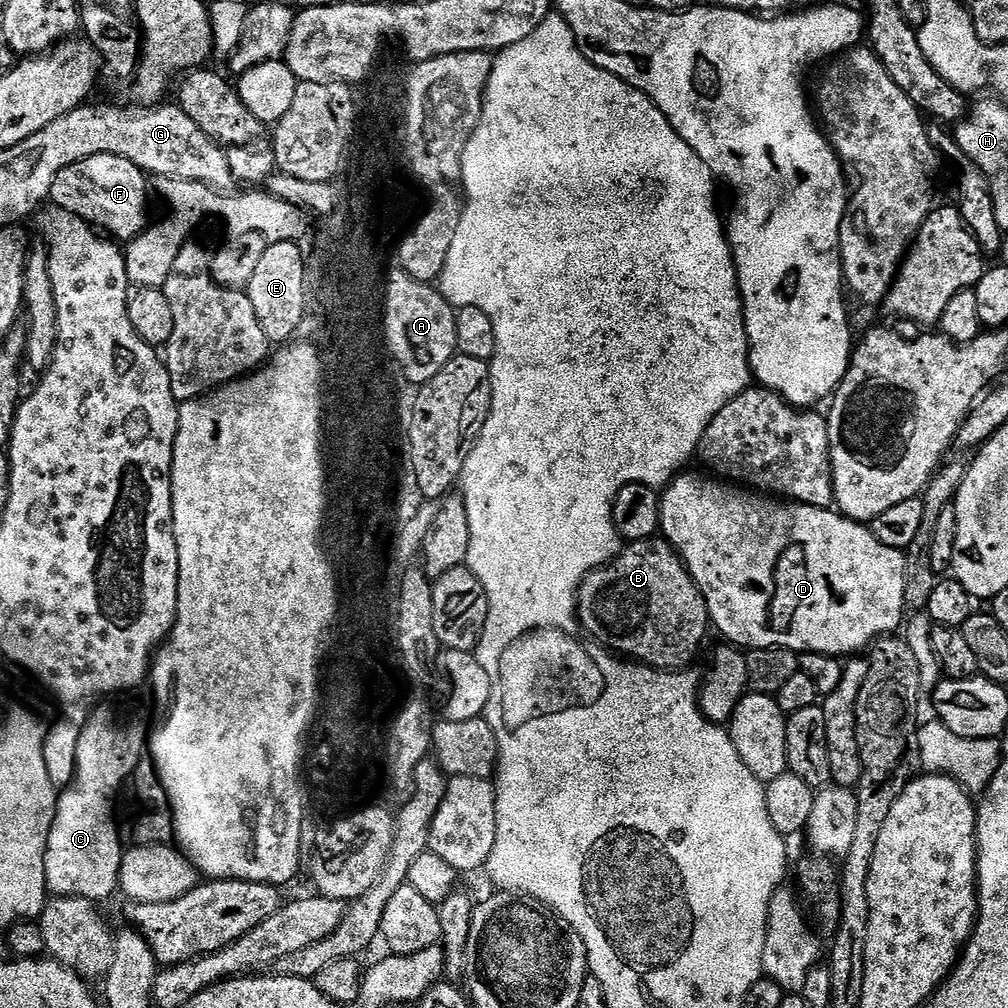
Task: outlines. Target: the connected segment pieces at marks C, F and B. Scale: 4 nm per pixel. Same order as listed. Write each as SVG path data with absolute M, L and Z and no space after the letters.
M104 704L85 723L78 738L76 755L76 773L71 784L59 793L56 801L54 822L46 842L46 882L52 896L81 896L87 900L103 902L117 895L120 886L120 867L125 849L122 844L122 832L116 829L116 816L112 813L112 799L116 791L125 787L128 776L146 756L146 728L132 712L123 712L120 708L111 708Z
M94 154L94 158L82 158L82 162L74 162L66 166L66 170L62 170L58 178L54 178L50 200L55 207L70 210L70 214L82 218L97 230L103 230L109 237L120 242L131 242L137 236L141 236L150 224L148 188L150 192L149 177L141 168L134 166L134 162L126 162L126 158L118 158L118 154Z
M663 538L633 540L615 560L585 576L578 593L578 624L579 620L600 646L615 655L665 670L687 669L691 665L688 663L699 654L708 628L710 632L706 598L679 552Z

